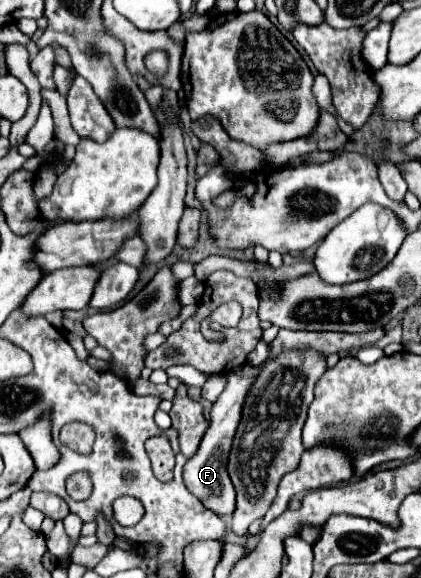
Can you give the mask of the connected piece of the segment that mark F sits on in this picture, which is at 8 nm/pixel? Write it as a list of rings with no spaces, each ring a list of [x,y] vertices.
[[[246,363],[240,369],[234,369],[232,373],[228,373],[228,383],[224,391],[220,393],[220,397],[216,399],[216,403],[212,405],[210,427],[206,429],[198,451],[184,465],[182,477],[184,477],[184,485],[188,487],[188,491],[194,493],[208,509],[212,509],[218,515],[230,515],[236,509],[236,489],[228,475],[228,453],[232,451],[232,439],[242,419],[242,407],[246,403],[246,395],[250,393],[260,371],[262,371],[262,365],[252,367],[250,363]]]

